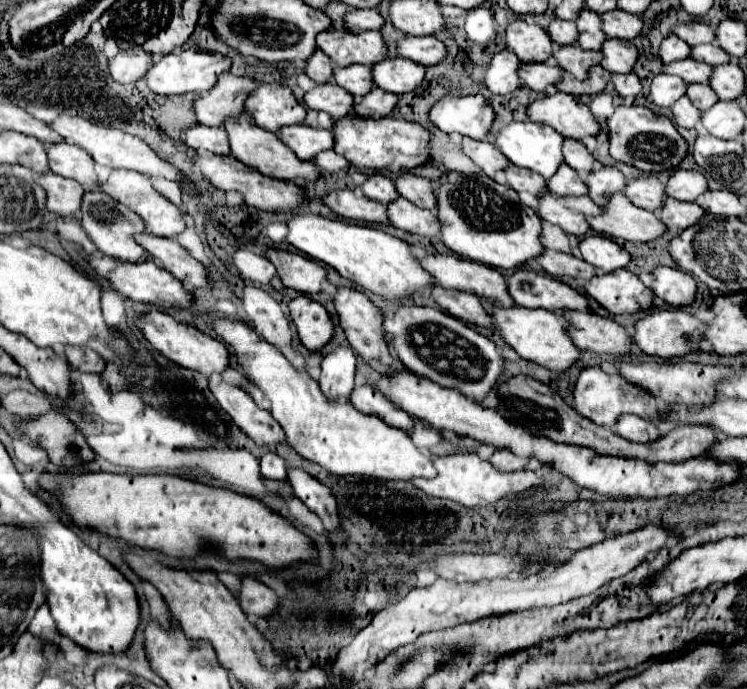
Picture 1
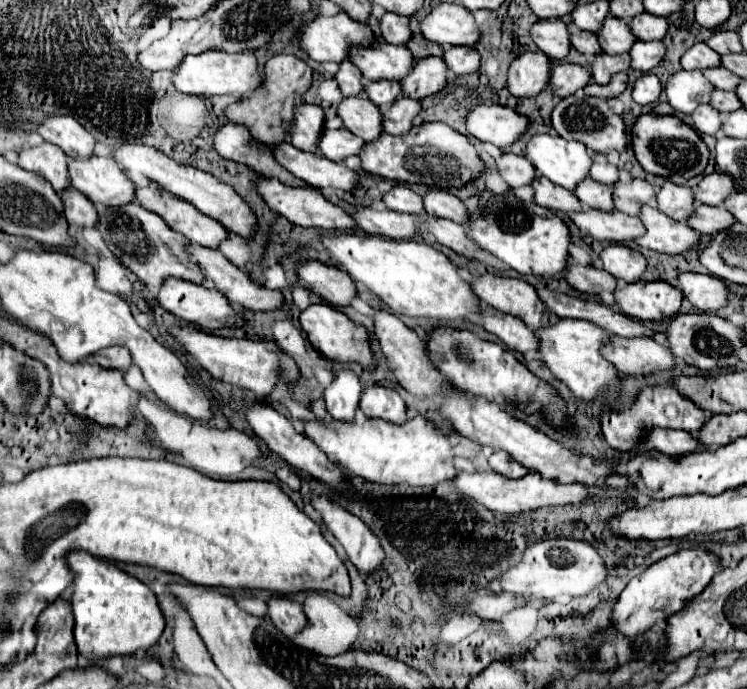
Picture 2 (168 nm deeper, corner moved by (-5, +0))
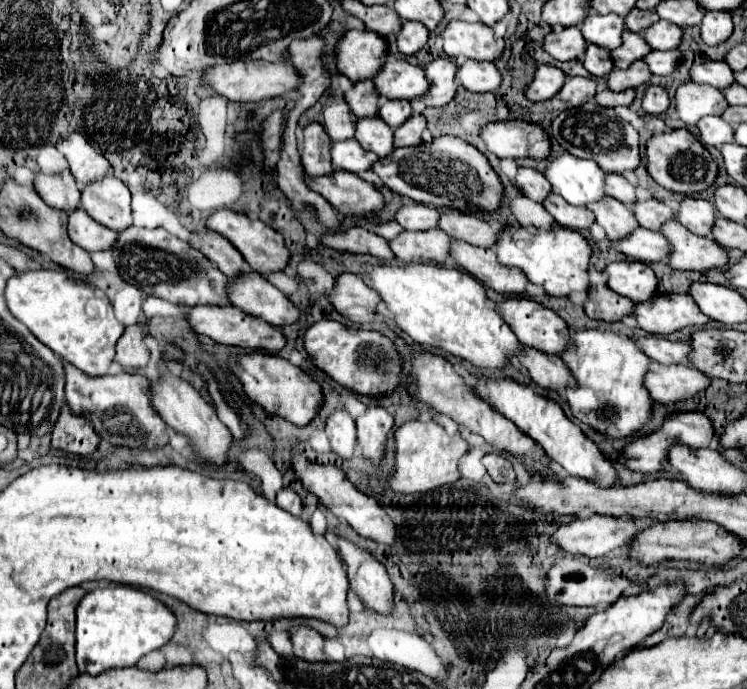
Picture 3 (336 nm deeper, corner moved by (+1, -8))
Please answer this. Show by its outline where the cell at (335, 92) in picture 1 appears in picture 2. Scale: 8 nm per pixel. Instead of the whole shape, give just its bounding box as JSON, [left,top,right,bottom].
[336,97,382,143]

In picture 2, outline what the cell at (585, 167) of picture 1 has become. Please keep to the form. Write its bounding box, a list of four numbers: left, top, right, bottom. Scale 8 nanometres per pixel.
[590,153,618,185]

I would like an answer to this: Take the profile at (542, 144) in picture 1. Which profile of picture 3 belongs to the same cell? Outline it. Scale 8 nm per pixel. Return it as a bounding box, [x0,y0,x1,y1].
[546,153,606,205]

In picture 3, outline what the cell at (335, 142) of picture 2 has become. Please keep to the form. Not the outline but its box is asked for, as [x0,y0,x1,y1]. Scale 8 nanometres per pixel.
[332,139,378,173]

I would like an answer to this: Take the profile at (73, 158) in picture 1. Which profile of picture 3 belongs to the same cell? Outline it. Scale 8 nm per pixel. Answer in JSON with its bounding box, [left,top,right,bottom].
[82,175,132,231]

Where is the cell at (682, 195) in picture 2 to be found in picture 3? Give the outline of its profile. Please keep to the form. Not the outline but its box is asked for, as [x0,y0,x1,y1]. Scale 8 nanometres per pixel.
[676,197,716,237]

